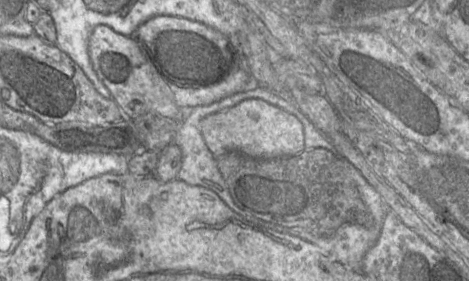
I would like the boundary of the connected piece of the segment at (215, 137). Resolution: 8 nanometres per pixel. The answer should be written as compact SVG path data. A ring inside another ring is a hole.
M246 99L229 109L207 115L200 123L200 130L216 159L228 153L242 153L252 158L275 158L297 155L306 149L300 120L262 99Z

